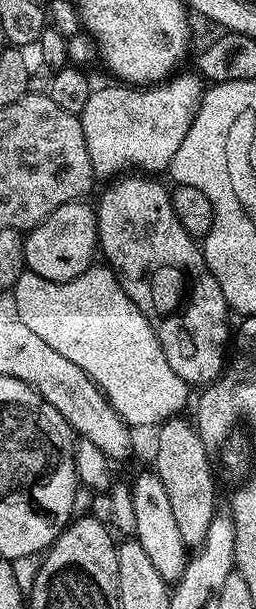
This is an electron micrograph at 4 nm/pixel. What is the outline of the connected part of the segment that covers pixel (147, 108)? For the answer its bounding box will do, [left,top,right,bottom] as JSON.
[80,72,204,179]

